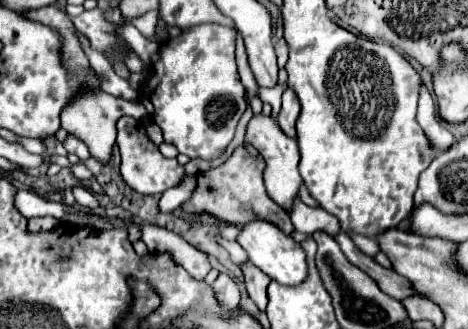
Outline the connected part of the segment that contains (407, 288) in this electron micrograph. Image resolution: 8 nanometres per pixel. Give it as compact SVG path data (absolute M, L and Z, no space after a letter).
M340 234L336 236L336 242L340 244L344 256L354 264L358 266L360 270L364 270L370 278L374 278L380 286L382 292L386 292L388 296L396 298L396 300L406 300L410 296L424 296L424 294L418 294L412 286L412 282L400 274L396 274L392 268L382 268L378 262L374 262L370 256L362 254L354 242L346 236L346 234Z

